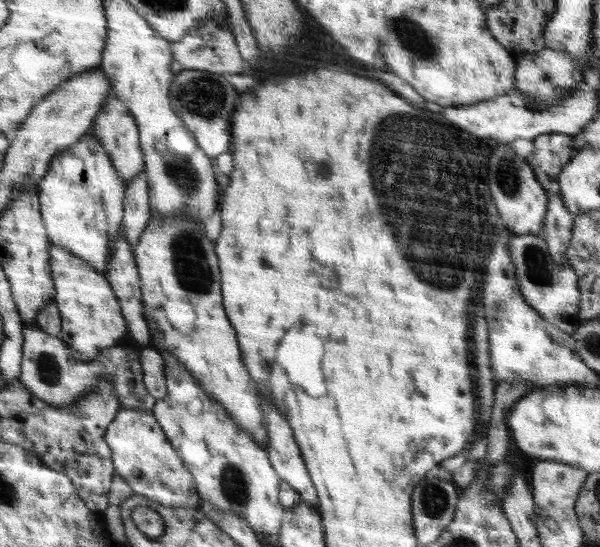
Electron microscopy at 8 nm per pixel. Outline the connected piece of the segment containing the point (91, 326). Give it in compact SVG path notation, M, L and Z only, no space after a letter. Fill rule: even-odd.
M52 243L52 266L64 319L61 337L78 349L84 359L96 359L102 349L115 346L129 332L117 295L105 275L68 247Z

